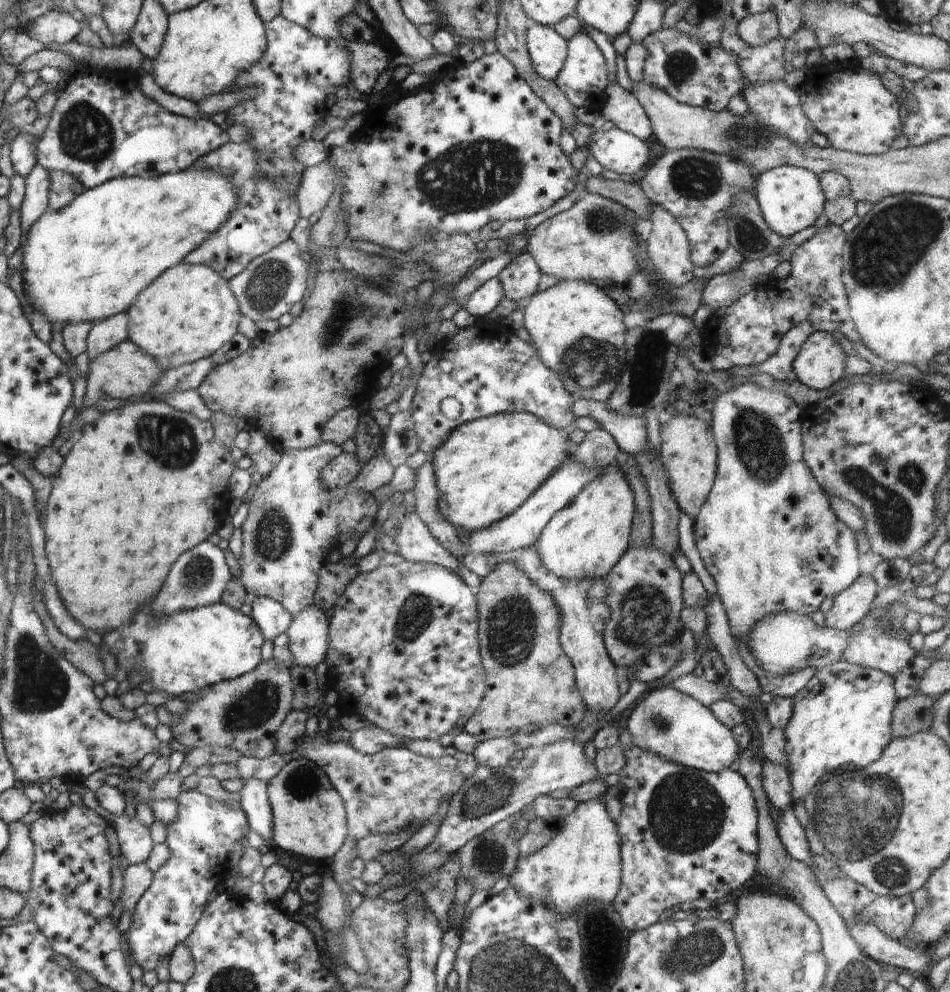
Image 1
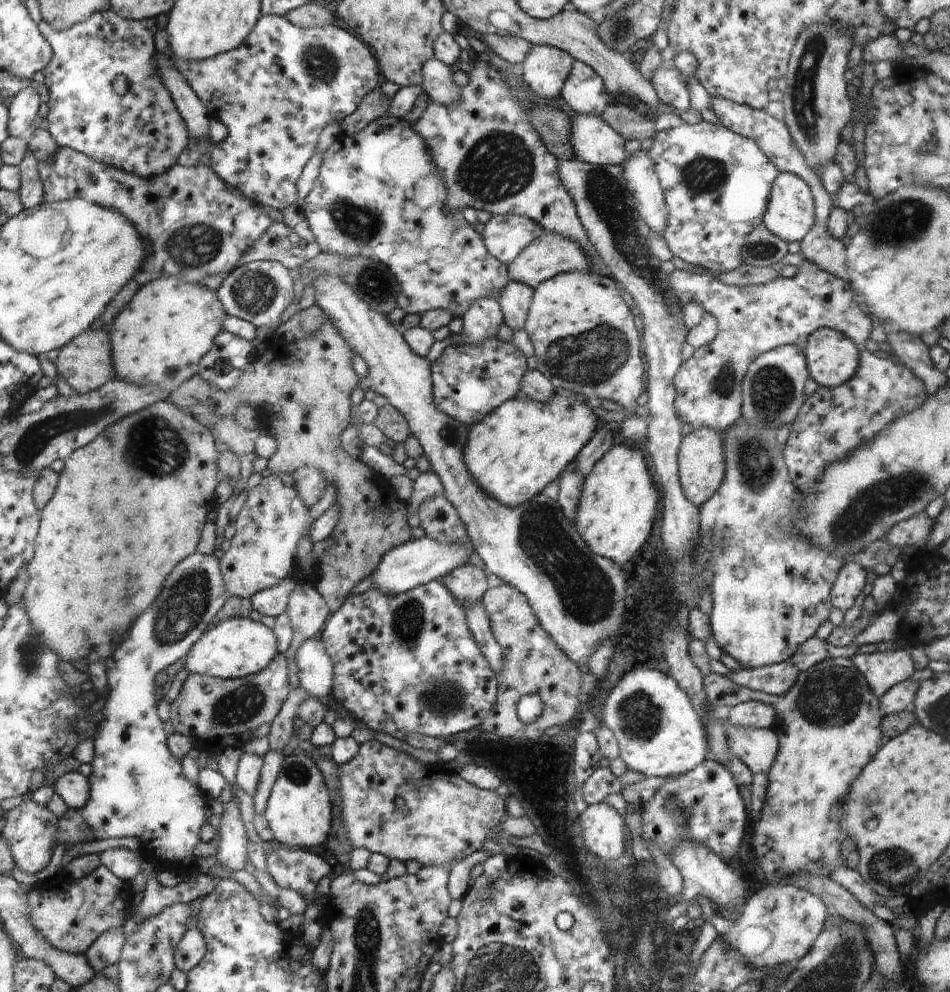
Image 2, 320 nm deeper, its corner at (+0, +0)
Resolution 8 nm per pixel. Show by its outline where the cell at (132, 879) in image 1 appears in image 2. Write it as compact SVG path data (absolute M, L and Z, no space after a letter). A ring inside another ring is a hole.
M123 926L102 934L84 953L92 970L97 973L104 971L110 965L116 965L119 961L124 941L125 932L123 931Z

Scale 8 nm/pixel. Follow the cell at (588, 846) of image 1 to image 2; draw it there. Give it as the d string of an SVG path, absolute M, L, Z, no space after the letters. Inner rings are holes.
M603 801L588 805L579 816L583 836L590 852L604 860L616 860L625 849L625 820L614 807Z

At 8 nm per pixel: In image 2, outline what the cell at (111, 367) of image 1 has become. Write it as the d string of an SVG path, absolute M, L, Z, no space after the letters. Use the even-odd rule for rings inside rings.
M101 328L81 332L76 335L68 344L58 351L53 364L57 374L64 379L76 393L87 393L99 389L103 383L116 376L116 369L113 365L112 336L107 329Z

